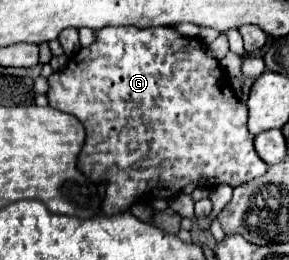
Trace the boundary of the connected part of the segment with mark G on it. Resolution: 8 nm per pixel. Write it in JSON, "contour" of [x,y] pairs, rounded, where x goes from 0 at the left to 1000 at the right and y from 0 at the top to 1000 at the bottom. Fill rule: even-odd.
{"contour":[[[422,100],[422,108],[353,108],[332,123],[332,162],[304,185],[277,185],[211,277],[187,277],[166,300],[166,354],[159,377],[173,392],[173,408],[187,408],[194,423],[215,423],[228,438],[263,446],[291,500],[298,500],[298,538],[284,554],[277,600],[270,600],[270,654],[304,677],[325,708],[353,708],[367,715],[367,769],[360,769],[360,823],[388,823],[388,815],[429,815],[450,808],[450,792],[498,754],[519,762],[574,762],[595,769],[637,715],[651,708],[685,708],[685,715],[713,715],[713,723],[740,723],[754,708],[796,708],[796,715],[824,715],[837,700],[879,692],[893,677],[907,677],[927,646],[927,631],[913,615],[900,615],[879,585],[879,515],[865,515],[865,500],[851,492],[851,438],[858,415],[817,377],[789,292],[768,277],[761,246],[713,208],[706,169],[685,146],[637,146],[616,138],[616,123],[602,123],[595,108],[464,108],[464,100]]]}

